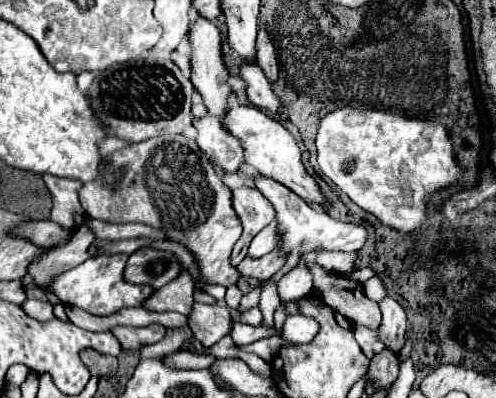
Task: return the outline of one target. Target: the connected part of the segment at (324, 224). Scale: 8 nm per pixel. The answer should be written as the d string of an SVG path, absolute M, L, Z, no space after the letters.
M256 174L254 178L256 188L270 200L270 204L276 210L276 222L278 222L278 234L282 244L278 246L278 250L282 250L282 254L290 256L292 252L296 252L296 256L306 256L318 250L324 252L356 252L364 246L366 242L366 228L360 224L348 224L348 222L338 222L334 218L330 218L326 212L322 212L318 206L310 206L308 202L302 202L302 198L298 198L292 190L286 190L286 186L264 178L260 174Z

